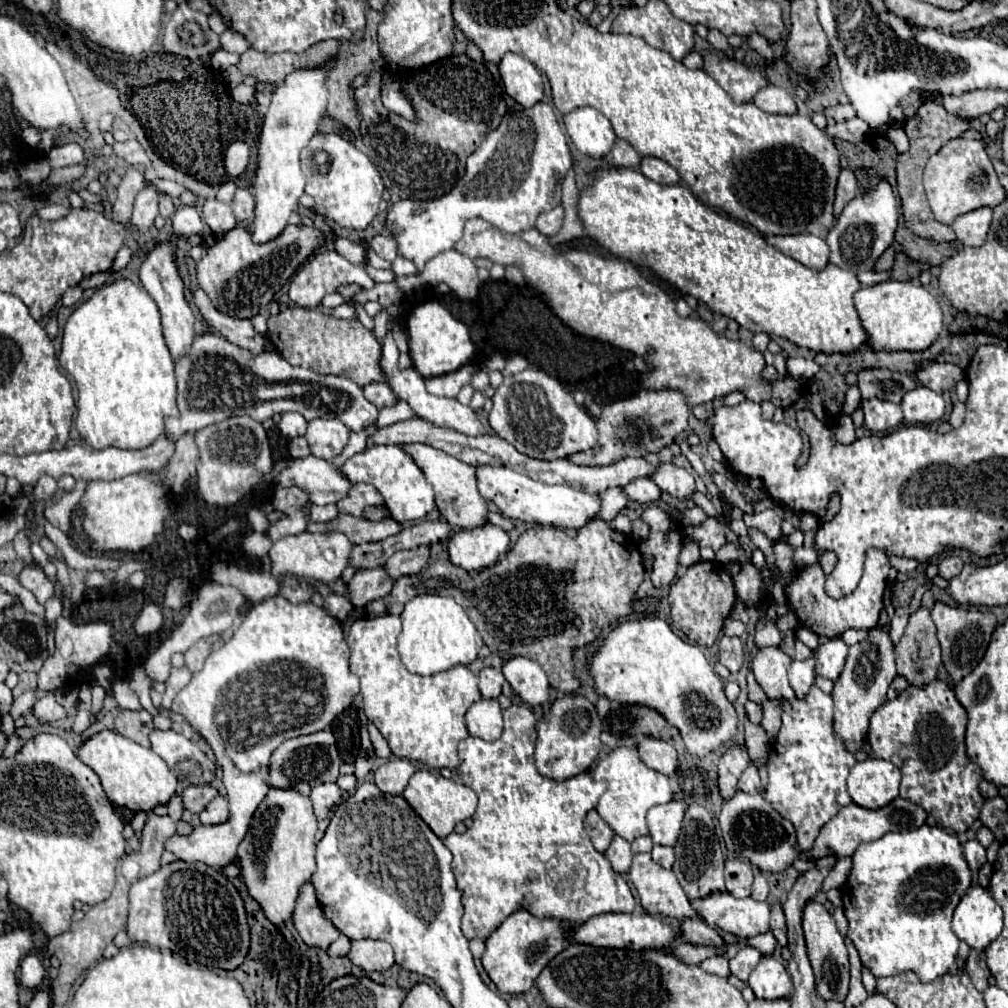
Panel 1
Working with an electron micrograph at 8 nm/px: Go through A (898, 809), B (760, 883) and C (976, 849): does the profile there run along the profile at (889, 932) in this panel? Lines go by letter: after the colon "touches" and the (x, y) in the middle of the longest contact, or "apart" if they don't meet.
A: touches (885, 834)
B: apart
C: touches (966, 860)

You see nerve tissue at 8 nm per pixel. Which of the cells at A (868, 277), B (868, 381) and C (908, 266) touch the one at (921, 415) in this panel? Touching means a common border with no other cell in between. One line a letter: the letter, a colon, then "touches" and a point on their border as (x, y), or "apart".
A: apart
B: touches (907, 392)
C: apart

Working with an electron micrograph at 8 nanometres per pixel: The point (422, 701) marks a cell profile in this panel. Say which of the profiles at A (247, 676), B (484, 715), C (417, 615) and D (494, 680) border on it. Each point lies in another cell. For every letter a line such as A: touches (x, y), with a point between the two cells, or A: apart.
A: touches (349, 665)
B: touches (465, 715)
C: touches (410, 670)
D: touches (479, 687)

